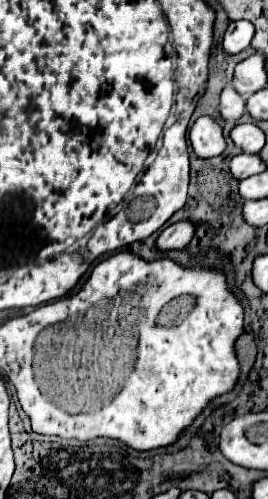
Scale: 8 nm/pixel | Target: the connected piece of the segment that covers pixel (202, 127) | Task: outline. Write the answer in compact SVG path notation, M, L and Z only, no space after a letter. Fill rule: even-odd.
M201 116L195 120L195 124L189 130L189 140L191 140L193 152L199 158L213 158L225 150L223 130L209 116Z

